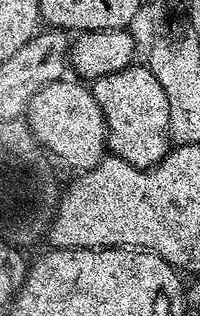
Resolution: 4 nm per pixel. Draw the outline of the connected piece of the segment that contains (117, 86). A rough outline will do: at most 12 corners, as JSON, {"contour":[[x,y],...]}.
{"contour":[[151,66],[91,88],[107,150],[143,171],[174,146],[170,101]]}

